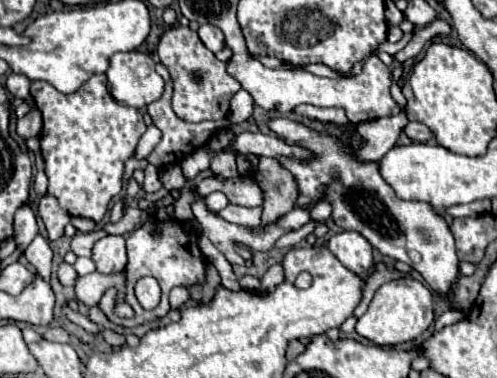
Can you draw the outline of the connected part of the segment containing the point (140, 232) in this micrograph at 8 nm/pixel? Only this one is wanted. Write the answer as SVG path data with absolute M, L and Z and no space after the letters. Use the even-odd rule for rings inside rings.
M168 220L168 222L158 222L152 224L152 222L144 222L138 230L134 230L128 238L126 238L126 250L128 250L128 264L126 264L126 272L128 272L128 284L126 284L126 302L132 306L134 310L134 316L132 318L120 318L114 314L114 306L116 306L116 290L110 288L104 292L102 300L100 300L100 310L114 322L114 324L120 324L120 326L126 326L126 328L134 328L142 322L148 322L148 320L156 320L156 318L162 318L166 316L168 312L168 294L174 286L192 286L196 282L204 282L204 264L202 264L202 254L200 254L200 248L198 248L198 242L196 242L196 234L194 232L186 232L182 228L182 224L178 220ZM144 276L152 276L158 280L160 288L162 288L162 300L160 304L154 308L154 310L144 310L136 296L134 296L134 286L140 278Z

